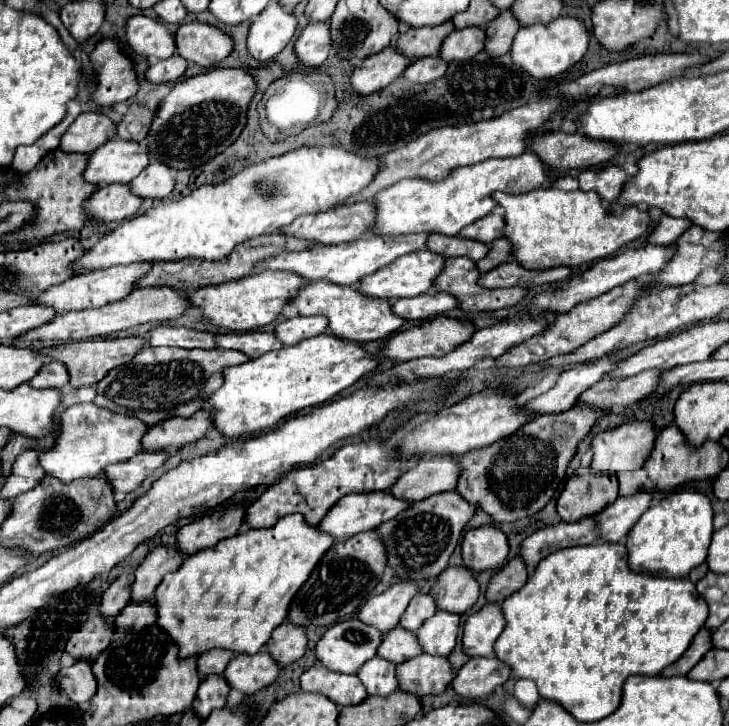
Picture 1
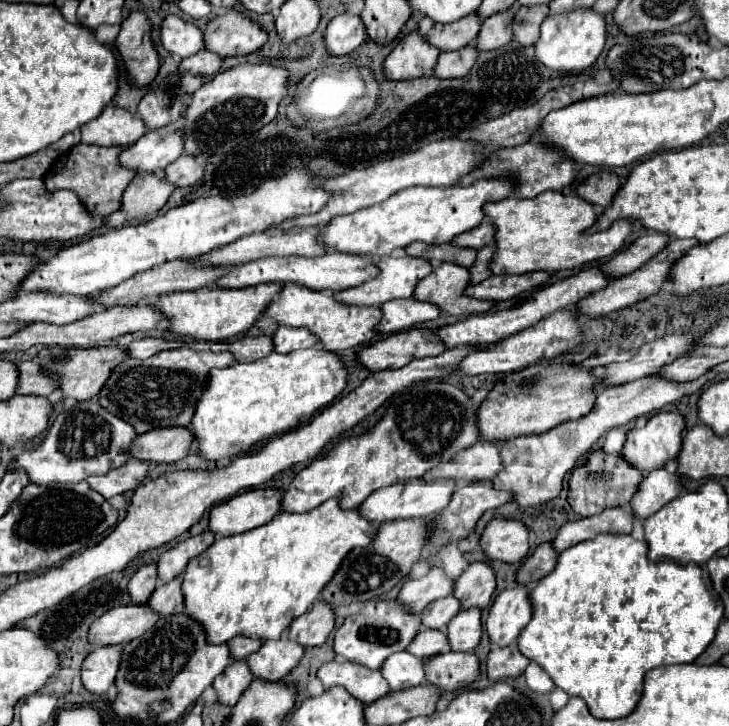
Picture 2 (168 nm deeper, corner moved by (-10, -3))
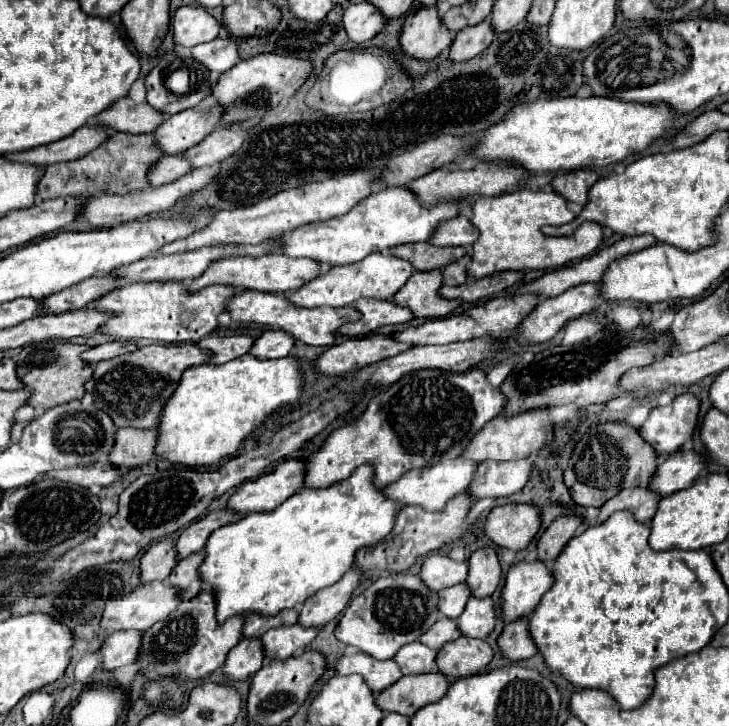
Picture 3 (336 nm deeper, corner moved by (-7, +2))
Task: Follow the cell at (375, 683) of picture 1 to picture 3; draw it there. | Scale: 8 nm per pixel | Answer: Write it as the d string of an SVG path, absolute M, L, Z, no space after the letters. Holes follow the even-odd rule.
M412 642L404 648L400 648L400 652L396 652L394 662L398 664L400 672L404 676L408 676L408 674L424 674L424 672L436 670L434 658L436 658L436 650L420 644L420 642Z

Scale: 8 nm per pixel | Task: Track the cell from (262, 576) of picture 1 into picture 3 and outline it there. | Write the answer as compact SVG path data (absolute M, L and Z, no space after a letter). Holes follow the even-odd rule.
M360 466L350 478L324 488L308 490L302 488L290 496L284 504L270 512L248 514L234 524L226 524L212 532L204 548L206 558L200 566L200 580L212 590L216 602L216 620L222 624L230 616L254 612L260 616L276 616L282 608L296 608L304 604L320 588L332 586L340 580L354 560L354 552L364 546L380 542L392 530L394 516L400 504L382 496L382 490L372 484L372 468Z

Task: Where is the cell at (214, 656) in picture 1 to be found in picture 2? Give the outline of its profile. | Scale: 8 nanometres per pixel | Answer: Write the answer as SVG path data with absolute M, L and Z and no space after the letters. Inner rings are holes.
M235 637L235 641L229 641L231 657L233 659L247 659L251 653L255 653L263 645L263 641L251 641L249 637Z

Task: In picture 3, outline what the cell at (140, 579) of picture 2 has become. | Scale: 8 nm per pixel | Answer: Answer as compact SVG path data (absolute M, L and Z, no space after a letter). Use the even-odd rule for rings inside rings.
M160 540L152 544L140 560L140 582L148 584L154 580L166 580L176 566L176 554L172 540Z

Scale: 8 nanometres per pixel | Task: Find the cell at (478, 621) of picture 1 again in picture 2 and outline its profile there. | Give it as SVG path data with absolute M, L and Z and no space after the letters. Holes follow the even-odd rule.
M511 585L501 591L487 617L487 633L493 645L507 647L513 645L521 633L521 629L529 623L533 615L533 607L529 601L529 589L525 585Z

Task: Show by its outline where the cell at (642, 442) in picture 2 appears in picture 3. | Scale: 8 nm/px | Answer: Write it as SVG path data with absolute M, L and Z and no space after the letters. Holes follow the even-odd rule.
M692 394L676 396L668 406L656 406L638 430L642 440L654 448L656 456L674 454L692 438L698 422L698 406L700 402Z

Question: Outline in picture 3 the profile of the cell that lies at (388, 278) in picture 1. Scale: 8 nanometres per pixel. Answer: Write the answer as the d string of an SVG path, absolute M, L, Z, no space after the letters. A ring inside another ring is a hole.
M378 252L376 256L366 256L364 260L356 264L346 264L340 268L330 268L328 272L320 274L316 280L308 282L304 288L294 292L290 296L290 302L312 308L312 306L350 306L352 302L360 298L380 298L380 300L392 300L394 294L406 284L406 280L412 276L414 268L408 260L400 260L392 256L390 252Z

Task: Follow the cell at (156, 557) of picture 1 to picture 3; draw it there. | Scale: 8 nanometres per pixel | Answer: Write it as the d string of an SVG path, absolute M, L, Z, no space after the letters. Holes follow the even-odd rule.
M218 510L218 512L210 512L208 516L192 522L188 528L182 530L182 534L176 538L176 544L174 544L174 550L176 550L176 556L178 560L180 558L186 558L194 552L200 552L208 540L208 536L224 526L224 524L230 524L230 522L236 522L240 516L232 514L230 510Z

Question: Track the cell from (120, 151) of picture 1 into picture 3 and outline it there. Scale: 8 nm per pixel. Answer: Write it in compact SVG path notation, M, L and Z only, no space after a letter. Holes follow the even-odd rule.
M218 108L208 110L184 110L174 116L166 116L164 122L154 130L156 146L162 154L174 156L196 146L204 136L208 136L218 126Z

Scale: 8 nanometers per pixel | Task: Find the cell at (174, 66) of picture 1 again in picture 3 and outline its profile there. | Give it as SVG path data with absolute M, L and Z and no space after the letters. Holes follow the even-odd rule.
M214 38L206 44L194 46L192 48L192 58L200 64L204 64L208 70L216 72L226 72L232 68L240 58L238 58L238 48L232 38Z

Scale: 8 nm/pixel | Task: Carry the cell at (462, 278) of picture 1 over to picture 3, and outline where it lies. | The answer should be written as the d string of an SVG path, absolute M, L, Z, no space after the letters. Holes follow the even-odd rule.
M442 270L414 272L404 288L394 296L396 304L412 308L416 318L444 318L452 314L462 300L446 300L440 296L444 276Z

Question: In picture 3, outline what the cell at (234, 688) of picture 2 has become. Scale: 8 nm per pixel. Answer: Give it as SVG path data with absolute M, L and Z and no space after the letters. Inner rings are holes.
M240 640L226 658L224 676L232 682L248 680L264 662L264 648L260 640Z

